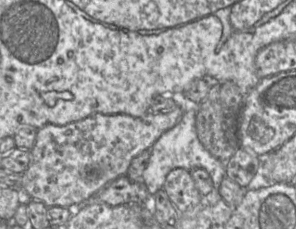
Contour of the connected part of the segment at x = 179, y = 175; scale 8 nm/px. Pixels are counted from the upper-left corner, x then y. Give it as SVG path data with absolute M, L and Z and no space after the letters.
M176 168L166 177L163 190L179 213L186 212L202 203L202 195L198 191L191 172Z

